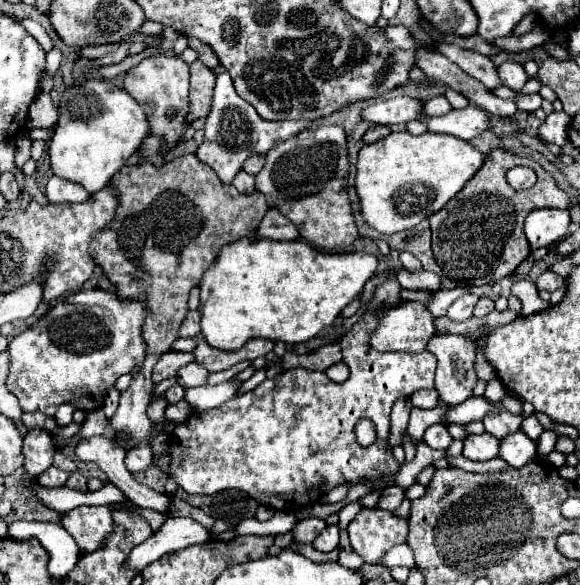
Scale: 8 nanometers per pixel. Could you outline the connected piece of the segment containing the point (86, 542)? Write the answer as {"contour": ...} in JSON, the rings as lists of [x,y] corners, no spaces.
{"contour":[[[77,506],[63,516],[63,528],[73,536],[81,554],[99,550],[113,532],[109,506]]]}

